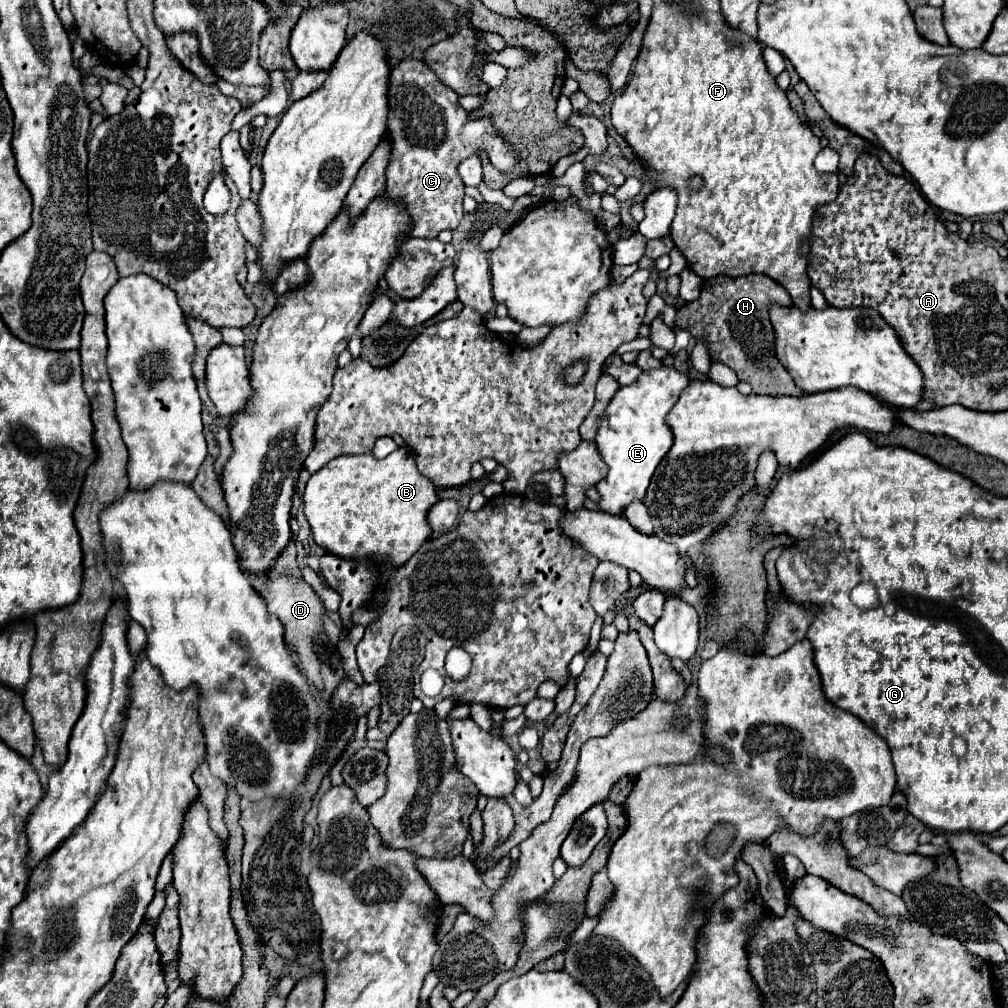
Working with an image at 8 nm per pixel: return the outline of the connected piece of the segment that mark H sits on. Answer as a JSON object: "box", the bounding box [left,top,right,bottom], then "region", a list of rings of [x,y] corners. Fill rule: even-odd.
{"box":[673,273,803,397],"region":[[[753,273],[745,277],[725,277],[717,275],[703,281],[701,295],[677,309],[677,319],[673,329],[685,329],[695,339],[709,343],[711,361],[725,363],[731,367],[741,381],[749,381],[753,393],[757,395],[795,395],[801,397],[803,391],[793,383],[787,369],[783,369],[775,357],[773,349],[773,329],[769,323],[769,305],[779,303],[791,307],[789,293],[771,277]]]}

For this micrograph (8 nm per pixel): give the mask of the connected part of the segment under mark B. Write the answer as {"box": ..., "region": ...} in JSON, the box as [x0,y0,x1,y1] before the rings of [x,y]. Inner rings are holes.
{"box":[303,447,439,567],"region":[[[407,447],[377,459],[373,453],[343,455],[311,475],[303,493],[303,511],[313,539],[341,559],[375,559],[401,567],[429,539],[427,513],[439,501],[435,487],[415,469]]]}

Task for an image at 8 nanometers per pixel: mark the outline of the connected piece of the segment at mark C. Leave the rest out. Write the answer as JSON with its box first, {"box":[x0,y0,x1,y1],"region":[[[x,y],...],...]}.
{"box":[385,59,517,239],"region":[[[419,59],[391,65],[387,101],[389,119],[385,137],[391,141],[391,159],[385,197],[403,201],[411,215],[407,237],[433,239],[443,229],[453,231],[463,217],[463,181],[459,181],[457,173],[459,161],[487,151],[499,171],[509,171],[517,165],[515,151],[497,135],[489,119],[471,121],[469,113],[459,105],[459,95],[447,89]]]}

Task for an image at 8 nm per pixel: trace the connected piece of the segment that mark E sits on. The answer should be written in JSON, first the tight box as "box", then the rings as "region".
{"box":[595,367,689,515],"region":[[[657,367],[643,371],[635,383],[619,387],[619,391],[605,409],[595,437],[597,451],[609,467],[609,473],[595,485],[595,489],[599,491],[597,507],[601,511],[611,515],[623,515],[633,501],[645,499],[645,491],[649,487],[653,471],[673,443],[673,433],[669,431],[665,417],[677,403],[687,383],[689,377],[677,373],[675,367]]]}

